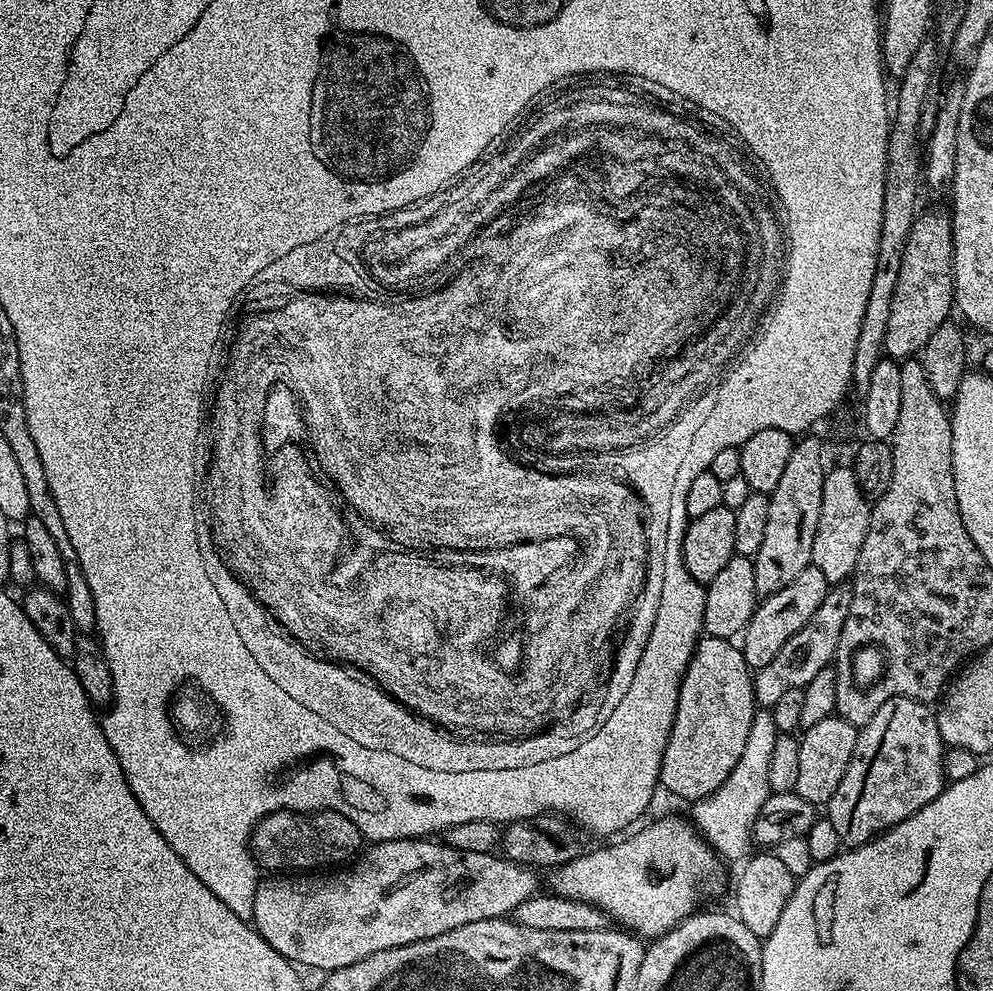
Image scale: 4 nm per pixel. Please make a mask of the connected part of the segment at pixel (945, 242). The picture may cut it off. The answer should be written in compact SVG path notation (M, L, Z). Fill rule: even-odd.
M924 212L917 215L914 226L910 226L910 238L906 238L906 254L902 254L902 270L898 270L898 286L894 286L894 302L890 302L890 322L886 322L886 342L884 343L884 354L887 359L903 362L915 357L930 342L930 334L938 330L938 326L949 323L951 312L954 312L954 297L956 295L956 283L952 277L952 255L954 246L952 245L952 218L945 212Z

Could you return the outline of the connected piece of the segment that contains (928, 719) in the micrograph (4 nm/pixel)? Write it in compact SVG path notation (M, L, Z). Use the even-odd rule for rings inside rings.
M895 696L882 702L882 706L874 710L874 718L870 718L870 722L857 731L850 766L846 766L846 774L842 774L838 790L834 790L826 805L826 819L832 823L834 830L838 830L841 845L853 849L859 844L867 844L888 829L898 826L898 822L910 818L910 814L922 810L922 806L934 802L934 798L938 798L946 786L945 751L946 745L938 730L936 713L925 701Z

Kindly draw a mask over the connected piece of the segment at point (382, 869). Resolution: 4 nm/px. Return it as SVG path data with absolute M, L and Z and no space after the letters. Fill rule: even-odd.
M432 838L381 840L373 843L369 847L372 849L368 853L365 851L355 862L339 871L317 875L320 876L317 880L311 880L308 874L284 874L281 880L265 879L256 887L251 923L257 934L266 938L278 954L297 966L305 964L308 968L321 968L321 973L327 974L335 968L362 962L362 958L370 958L370 954L378 950L434 938L470 922L507 917L522 902L537 895L537 873L533 869L521 868L500 854L470 854L434 841Z

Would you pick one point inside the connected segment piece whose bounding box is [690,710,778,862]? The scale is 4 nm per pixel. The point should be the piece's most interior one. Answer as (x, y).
(725, 819)

